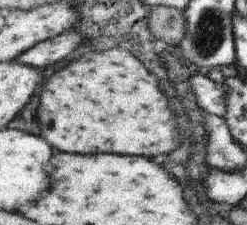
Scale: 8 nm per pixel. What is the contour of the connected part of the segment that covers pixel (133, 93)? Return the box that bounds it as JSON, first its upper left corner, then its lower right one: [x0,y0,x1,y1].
[38,47,179,155]

